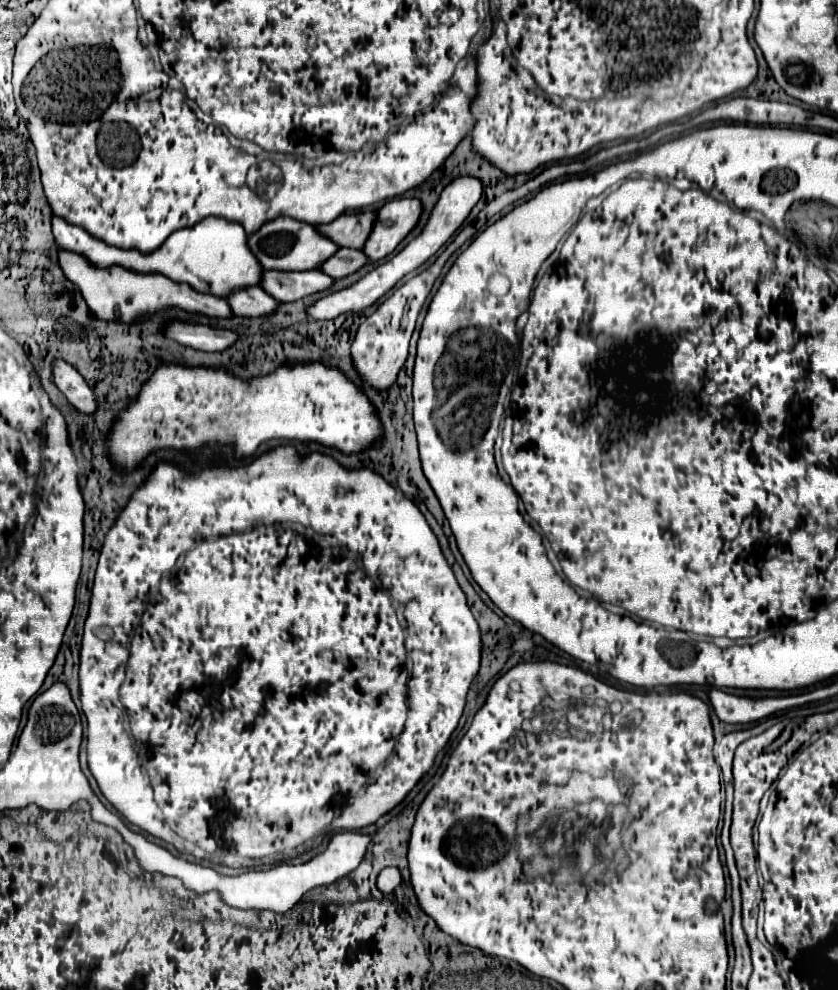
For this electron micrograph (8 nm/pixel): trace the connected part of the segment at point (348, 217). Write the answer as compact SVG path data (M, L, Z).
M359 211L359 213L345 213L339 215L333 223L317 225L317 229L331 237L339 247L353 247L361 249L373 229L377 219L377 211Z

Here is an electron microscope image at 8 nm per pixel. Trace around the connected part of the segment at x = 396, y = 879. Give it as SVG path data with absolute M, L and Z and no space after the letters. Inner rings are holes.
M387 867L381 871L379 879L377 879L377 887L383 893L393 893L397 887L401 885L401 873L397 867Z

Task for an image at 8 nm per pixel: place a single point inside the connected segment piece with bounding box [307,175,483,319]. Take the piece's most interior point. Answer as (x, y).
(461, 195)

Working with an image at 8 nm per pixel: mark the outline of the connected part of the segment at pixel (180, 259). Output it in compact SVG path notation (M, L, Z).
M53 217L53 235L59 249L83 255L91 265L99 269L119 265L135 273L157 273L169 277L171 281L187 283L199 293L209 293L221 299L229 297L237 289L259 285L263 277L263 267L259 265L259 261L255 259L255 255L247 245L245 229L239 223L221 217L207 217L193 227L179 229L179 233L171 233L167 241L147 257L135 253L135 249L127 251L127 249L115 249L103 245L103 241L95 241L87 237L83 229L67 225L65 221L59 221L59 217Z

